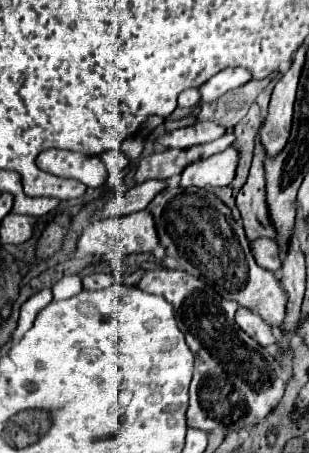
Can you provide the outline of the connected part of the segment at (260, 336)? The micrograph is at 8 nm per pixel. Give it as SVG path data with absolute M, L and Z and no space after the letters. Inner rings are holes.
M239 307L235 313L235 323L247 333L251 335L255 341L259 341L259 345L267 347L271 343L275 343L275 337L271 333L271 325L267 325L257 313L251 313L249 309Z

